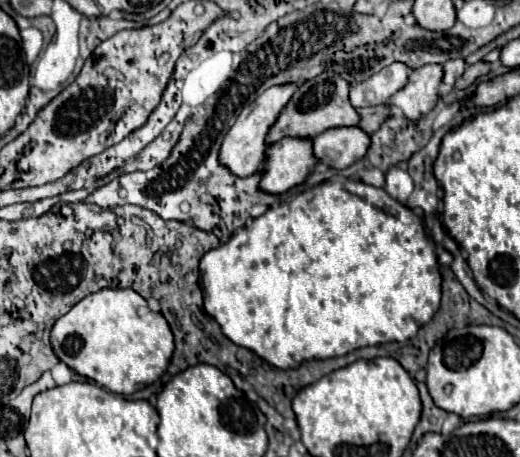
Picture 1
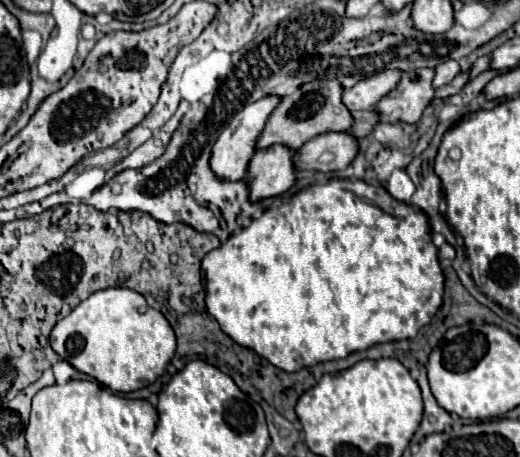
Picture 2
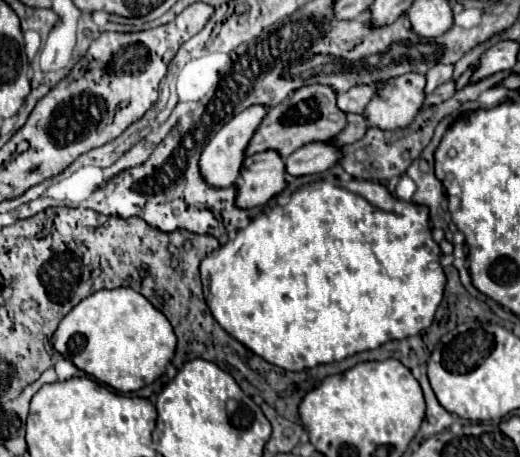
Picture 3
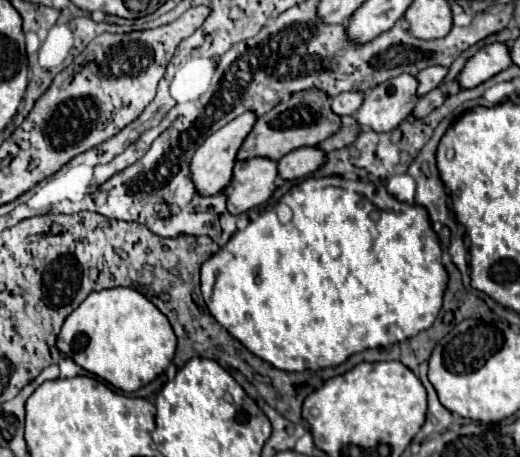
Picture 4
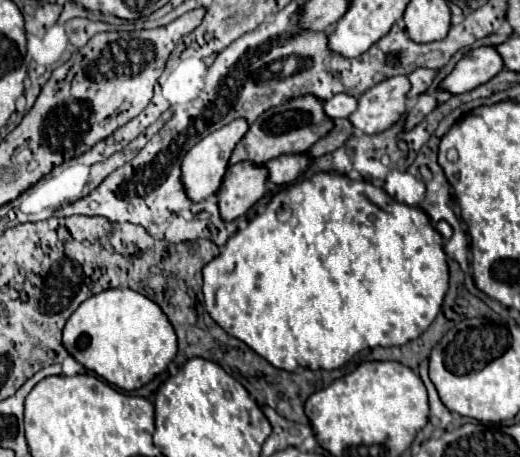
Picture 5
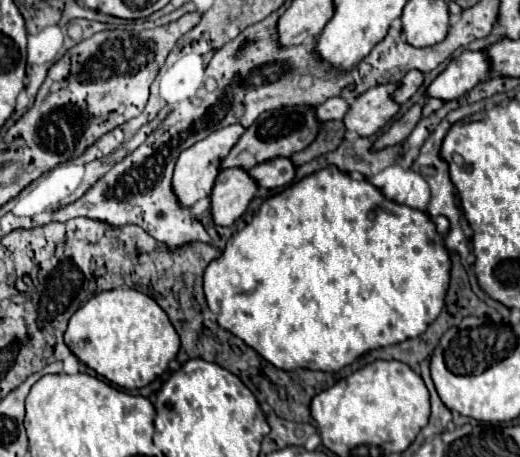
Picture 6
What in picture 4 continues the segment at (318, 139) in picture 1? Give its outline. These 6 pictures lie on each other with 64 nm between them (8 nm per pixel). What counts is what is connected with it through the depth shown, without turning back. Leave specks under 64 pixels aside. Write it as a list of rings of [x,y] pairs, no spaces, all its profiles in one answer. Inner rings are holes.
[[[298,148],[296,152],[290,152],[288,156],[282,156],[278,160],[278,176],[284,180],[298,180],[314,170],[318,170],[326,162],[326,154],[318,148]]]

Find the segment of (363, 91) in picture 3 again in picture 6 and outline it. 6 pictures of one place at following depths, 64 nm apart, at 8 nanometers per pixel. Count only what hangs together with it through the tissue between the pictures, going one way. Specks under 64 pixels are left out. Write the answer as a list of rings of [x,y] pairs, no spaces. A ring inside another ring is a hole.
[[[330,98],[324,104],[316,106],[314,112],[316,112],[316,118],[320,122],[326,122],[326,120],[342,120],[344,114],[348,112],[348,104],[342,98]]]

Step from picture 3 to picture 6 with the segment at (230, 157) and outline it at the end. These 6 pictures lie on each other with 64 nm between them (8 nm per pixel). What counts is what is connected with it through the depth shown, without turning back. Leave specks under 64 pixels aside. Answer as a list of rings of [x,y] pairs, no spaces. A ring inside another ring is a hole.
[[[232,124],[232,126],[226,126],[226,128],[220,128],[220,130],[212,132],[208,138],[204,138],[200,142],[196,142],[194,146],[182,150],[182,154],[176,160],[174,176],[172,176],[172,192],[176,192],[176,198],[180,200],[180,206],[188,208],[194,202],[198,202],[200,198],[206,198],[210,194],[212,184],[214,184],[214,180],[220,172],[218,170],[220,160],[232,150],[232,146],[238,142],[242,132],[244,132],[244,128],[240,124]]]

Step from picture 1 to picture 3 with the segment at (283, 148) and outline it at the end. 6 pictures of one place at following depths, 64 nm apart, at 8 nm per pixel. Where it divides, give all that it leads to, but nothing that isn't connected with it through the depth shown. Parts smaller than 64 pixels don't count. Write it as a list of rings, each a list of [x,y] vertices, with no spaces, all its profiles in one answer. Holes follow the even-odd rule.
[[[260,152],[244,158],[240,168],[240,178],[236,182],[236,206],[246,210],[266,204],[272,196],[286,186],[284,158],[276,152]]]

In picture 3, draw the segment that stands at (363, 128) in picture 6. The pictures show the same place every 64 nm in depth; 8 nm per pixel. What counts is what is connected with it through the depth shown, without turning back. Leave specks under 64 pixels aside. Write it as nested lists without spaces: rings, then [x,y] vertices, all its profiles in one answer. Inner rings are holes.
[[[410,72],[384,82],[364,108],[364,118],[380,130],[408,126],[424,104],[424,76]]]

